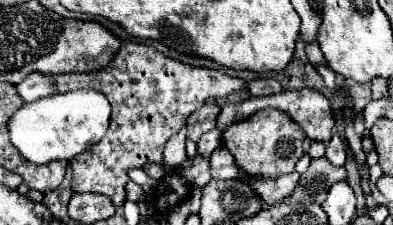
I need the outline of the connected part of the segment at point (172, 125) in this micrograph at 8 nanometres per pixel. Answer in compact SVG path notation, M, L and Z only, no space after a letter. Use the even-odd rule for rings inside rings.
M123 41L121 49L107 63L107 67L89 73L53 75L53 85L57 93L89 87L101 91L111 103L111 125L105 133L105 139L89 147L89 151L73 157L69 165L73 169L73 191L101 193L109 197L115 207L119 207L127 199L127 171L133 167L143 167L147 161L161 163L167 139L179 133L181 127L185 127L187 117L201 105L205 105L207 97L227 97L233 91L241 91L245 87L245 81L229 77L215 69L189 67L181 61L161 55L147 45Z

